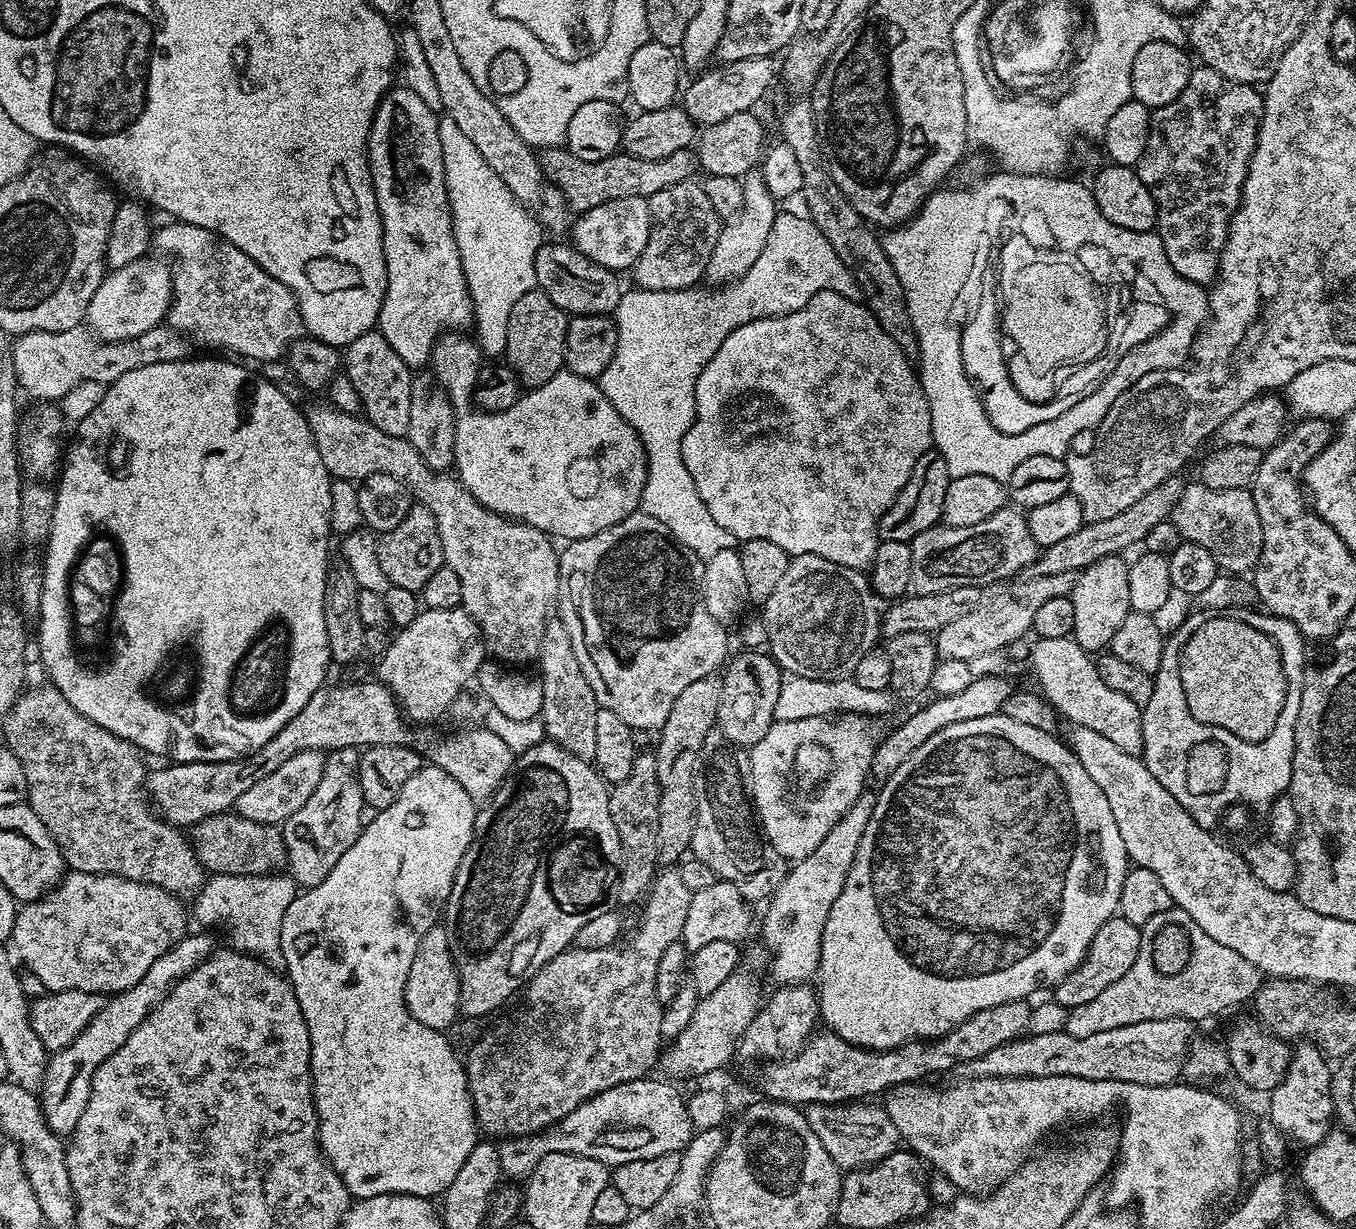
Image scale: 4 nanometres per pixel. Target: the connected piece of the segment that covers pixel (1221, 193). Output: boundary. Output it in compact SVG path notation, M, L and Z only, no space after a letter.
M1203 66L1193 67L1186 90L1182 90L1174 102L1152 112L1150 138L1146 138L1146 150L1134 167L1156 203L1155 231L1165 246L1166 257L1190 282L1208 286L1217 279L1220 255L1226 246L1232 215L1240 209L1240 192L1246 182L1263 117L1264 98L1253 85L1231 80L1218 74L1218 70Z

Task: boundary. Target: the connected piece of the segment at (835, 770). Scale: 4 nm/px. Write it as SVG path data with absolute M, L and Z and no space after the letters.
M798 718L797 720L776 720L766 738L748 752L752 779L752 803L764 837L778 850L785 862L795 862L811 854L826 834L838 826L838 818L850 810L861 792L865 791L864 779L869 779L872 770L874 740L864 729L865 721L860 718Z

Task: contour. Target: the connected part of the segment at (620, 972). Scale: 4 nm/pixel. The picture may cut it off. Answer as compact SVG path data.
M668 866L663 870L657 871L656 879L652 882L652 887L646 893L646 899L643 901L644 913L640 916L640 925L632 932L632 937L628 940L628 945L621 952L616 952L615 947L611 948L582 948L569 950L558 954L542 970L537 972L531 980L528 981L523 989L522 997L524 1001L516 1008L516 1013L512 1016L509 1024L496 1024L489 1032L484 1032L480 1040L476 1040L466 1052L466 1071L468 1073L468 1089L472 1095L472 1105L476 1111L476 1122L481 1129L484 1128L492 1138L515 1138L518 1136L530 1137L536 1132L545 1132L559 1120L564 1120L570 1110L574 1110L582 1102L586 1102L590 1097L597 1096L602 1090L610 1090L619 1084L625 1084L631 1080L639 1080L647 1077L648 1072L657 1063L658 1057L662 1052L662 1014L664 1009L658 1002L658 994L654 990L654 978L658 978L658 961L662 954L671 944L677 943L682 934L682 926L686 926L686 914L690 910L692 901L692 891L686 882L682 882L682 874L675 867Z

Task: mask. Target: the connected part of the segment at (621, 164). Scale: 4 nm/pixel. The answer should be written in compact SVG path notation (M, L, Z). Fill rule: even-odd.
M567 147L545 148L539 153L540 169L545 176L556 185L564 195L564 202L573 213L594 210L594 206L602 206L602 202L614 202L614 198L647 198L658 194L658 190L666 190L683 180L693 179L697 171L698 161L692 148L683 148L675 154L666 154L666 158L647 160L634 158L627 154L617 154L610 158L602 158L602 162L582 162L582 158L574 158Z

